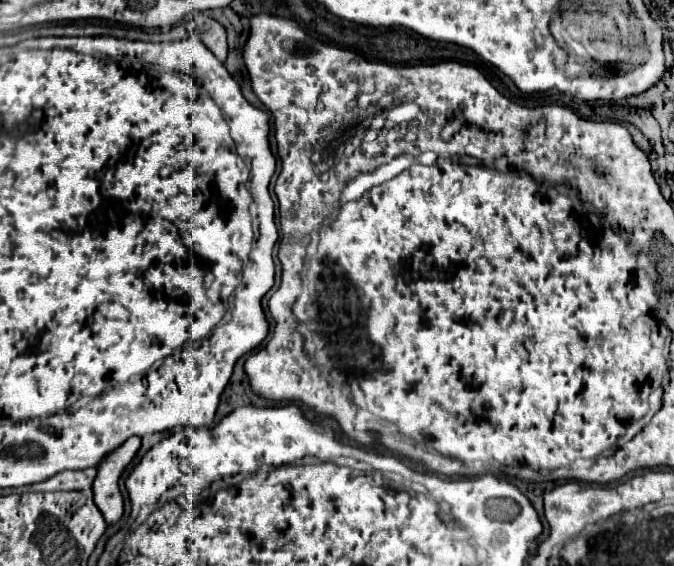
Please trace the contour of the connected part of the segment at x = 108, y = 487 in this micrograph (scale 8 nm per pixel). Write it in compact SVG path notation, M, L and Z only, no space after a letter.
M132 436L128 438L128 442L124 442L124 446L120 446L120 450L112 450L112 454L108 454L108 458L104 458L104 462L100 462L100 466L96 468L98 472L92 484L94 502L98 510L104 514L108 524L120 520L124 512L122 494L118 490L118 478L124 472L124 468L132 462L138 448L140 448L140 438Z

